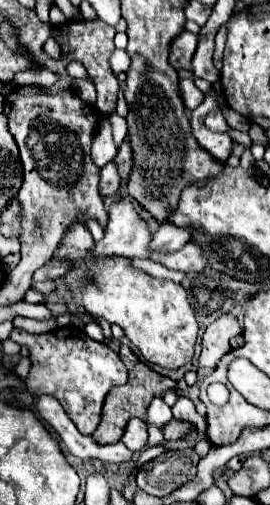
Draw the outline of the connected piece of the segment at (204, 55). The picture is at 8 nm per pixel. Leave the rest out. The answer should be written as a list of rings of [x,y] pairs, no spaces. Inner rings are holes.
[[[209,36],[209,40],[199,40],[197,52],[193,56],[193,76],[215,84],[219,80],[219,70],[213,66],[211,58],[213,58],[213,36]]]

